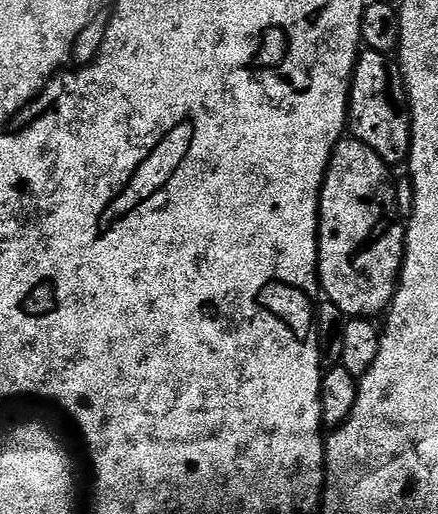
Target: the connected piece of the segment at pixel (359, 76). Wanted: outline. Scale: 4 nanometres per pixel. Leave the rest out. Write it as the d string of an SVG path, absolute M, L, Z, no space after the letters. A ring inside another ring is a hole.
M362 50L358 53L358 61L354 63L354 77L350 80L350 115L348 117L348 132L351 137L367 144L385 164L397 166L405 165L410 159L410 143L412 130L410 129L410 110L405 99L398 100L394 88L390 85L390 68L386 65L387 57L380 52Z

